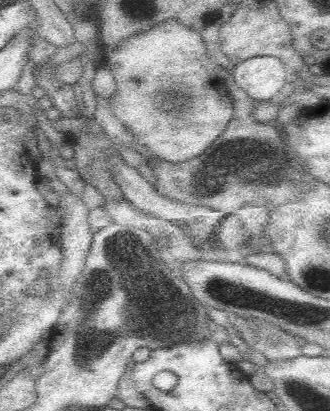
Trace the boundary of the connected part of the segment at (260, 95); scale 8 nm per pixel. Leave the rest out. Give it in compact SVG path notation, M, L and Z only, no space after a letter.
M252 57L229 69L233 84L246 90L256 102L284 97L286 92L280 90L287 90L285 70L283 62L276 57Z

